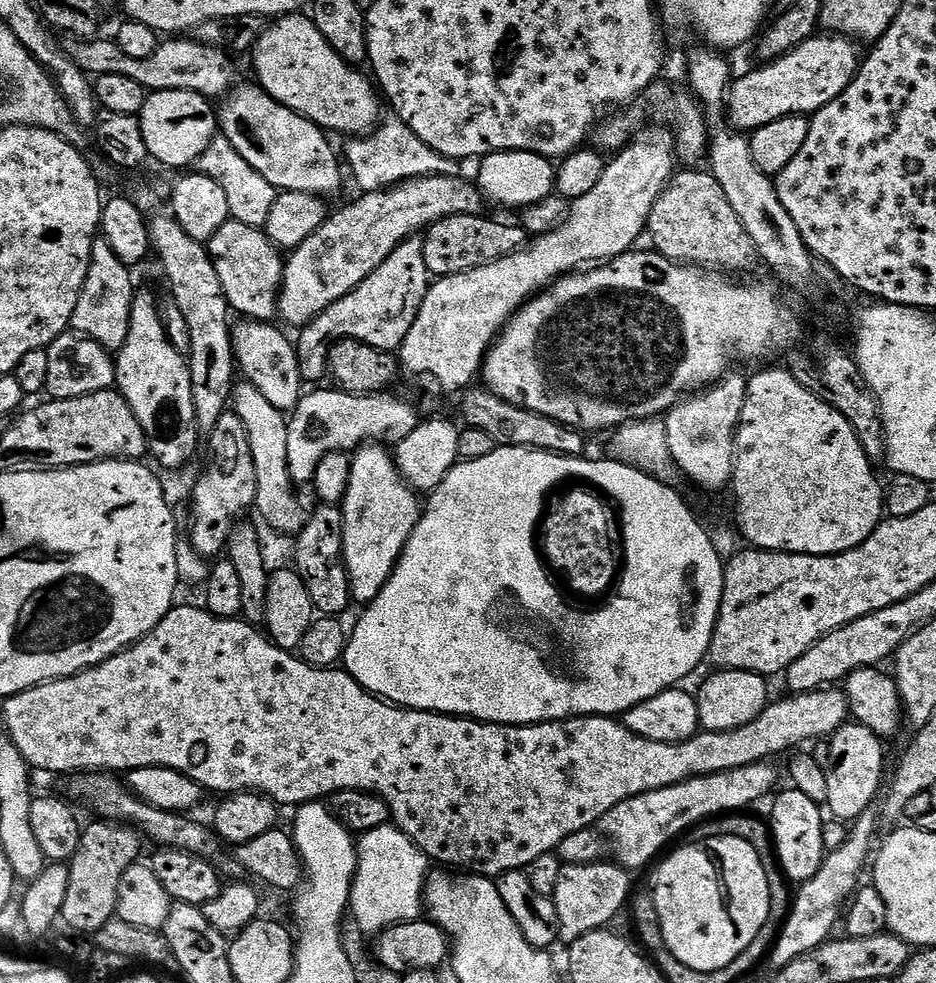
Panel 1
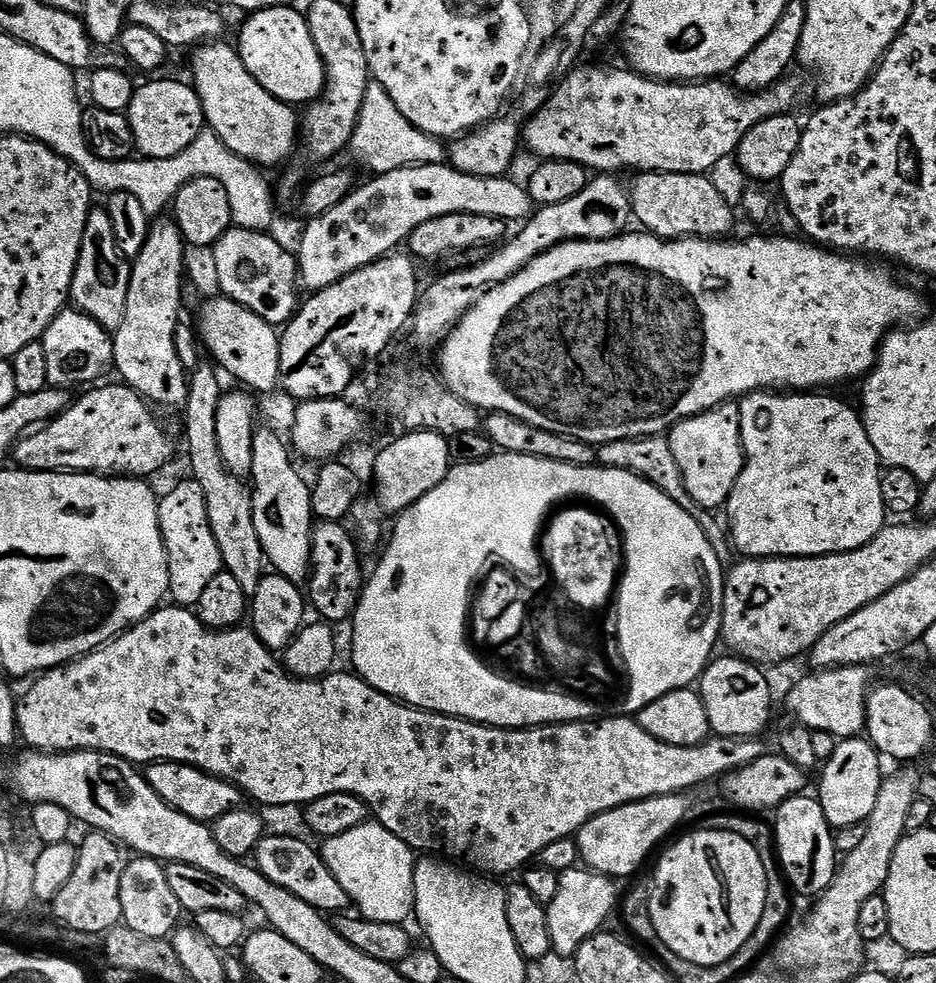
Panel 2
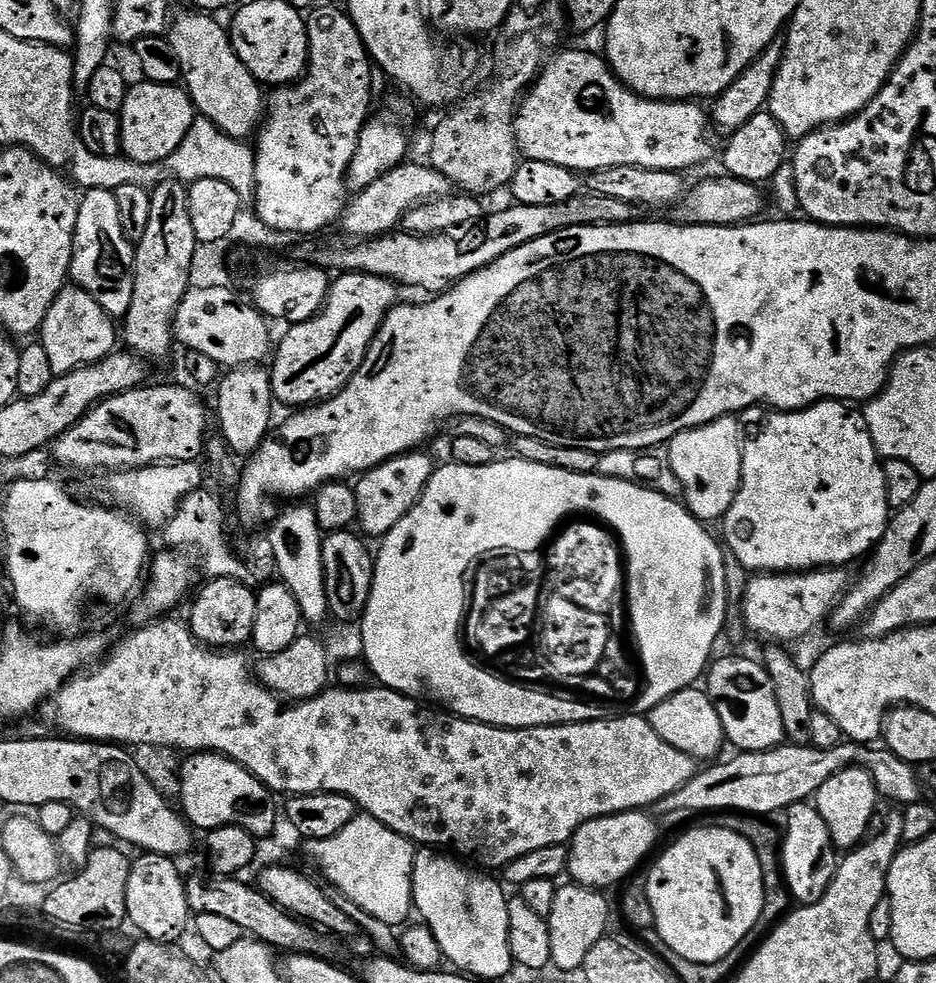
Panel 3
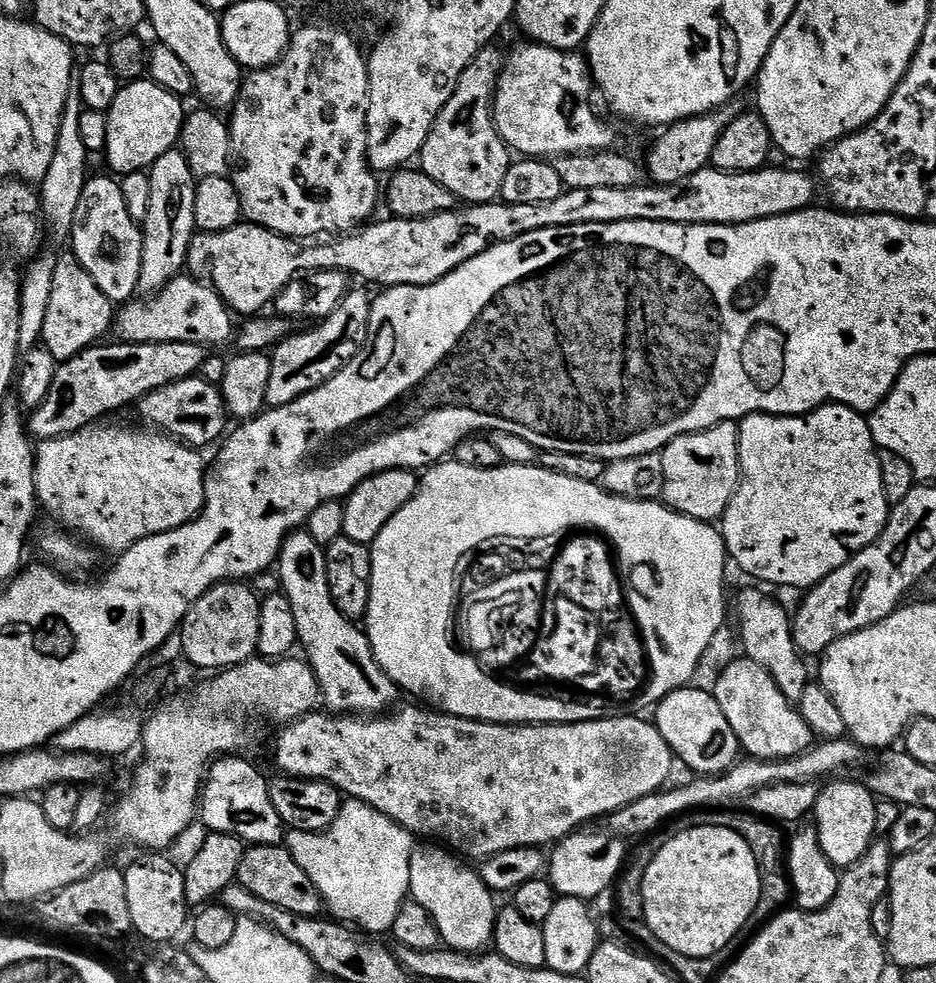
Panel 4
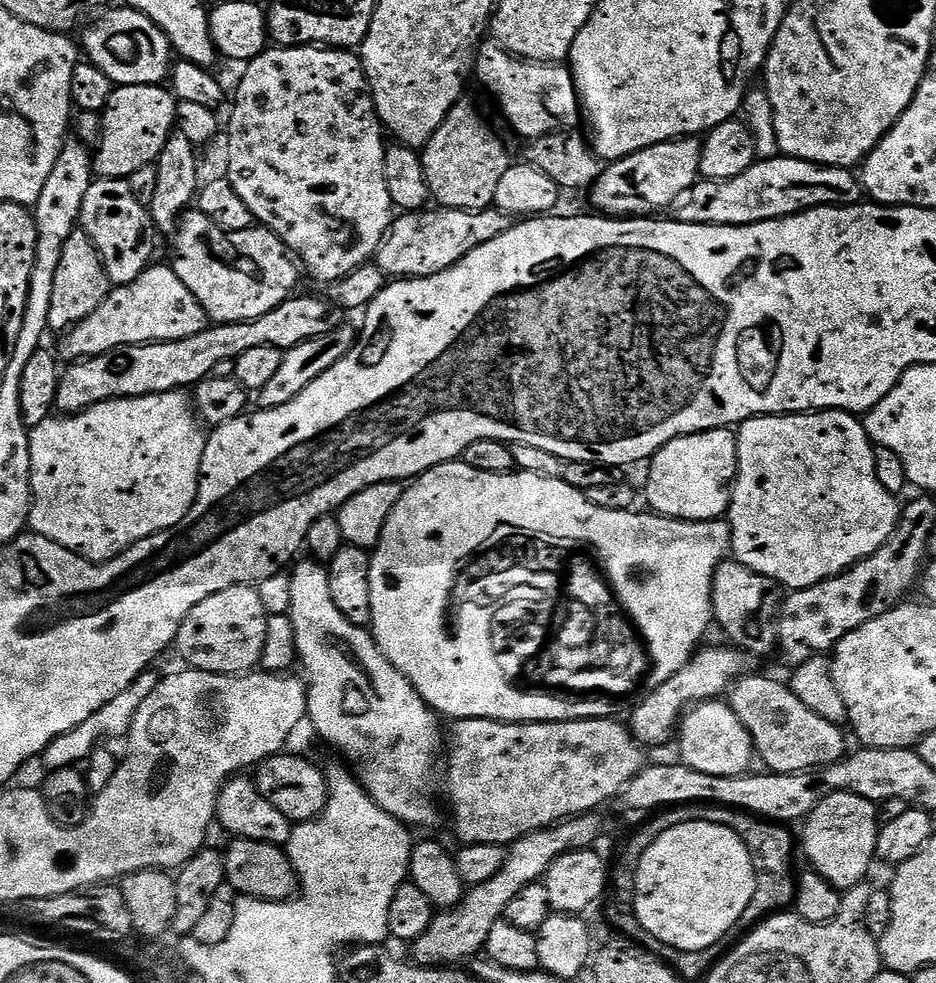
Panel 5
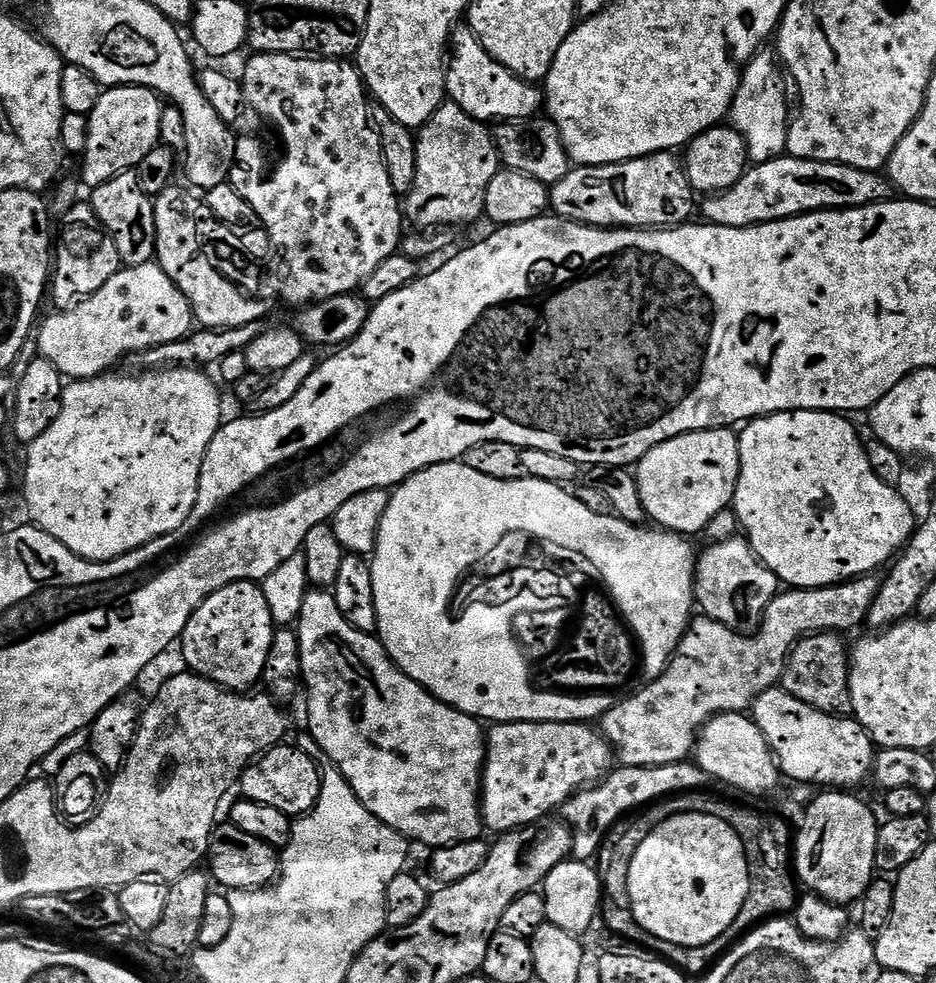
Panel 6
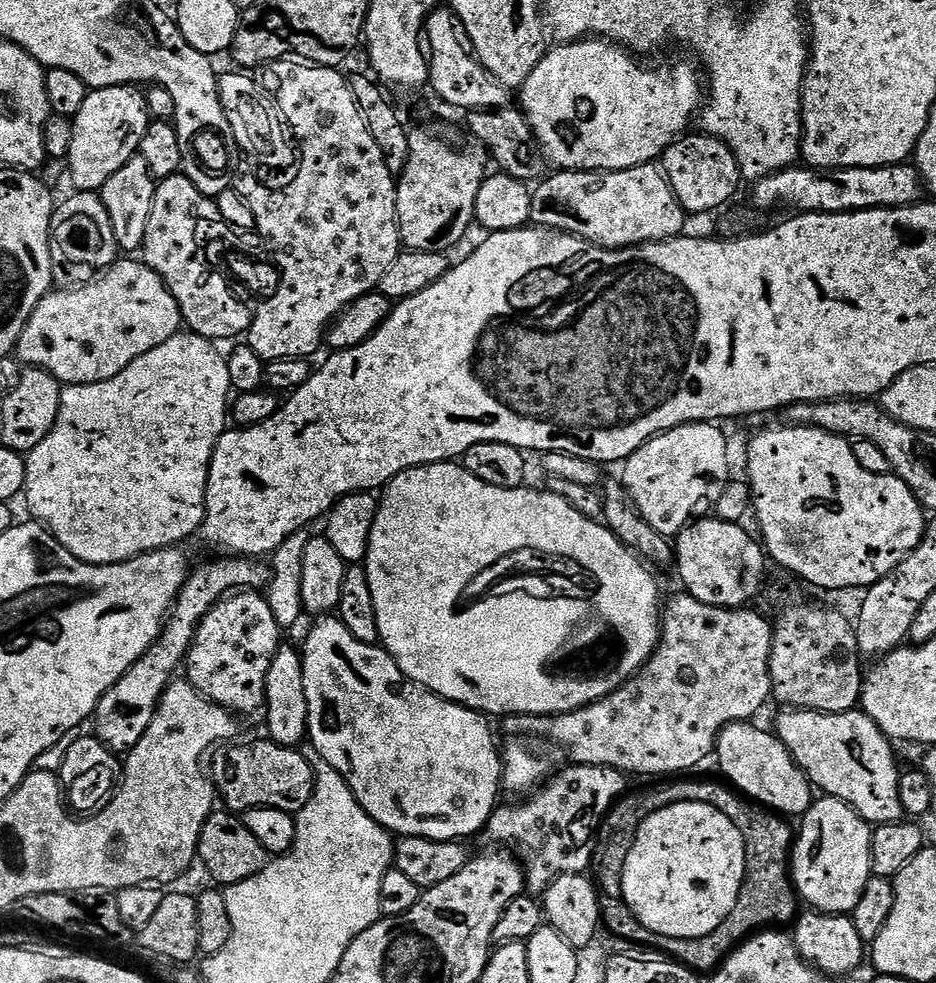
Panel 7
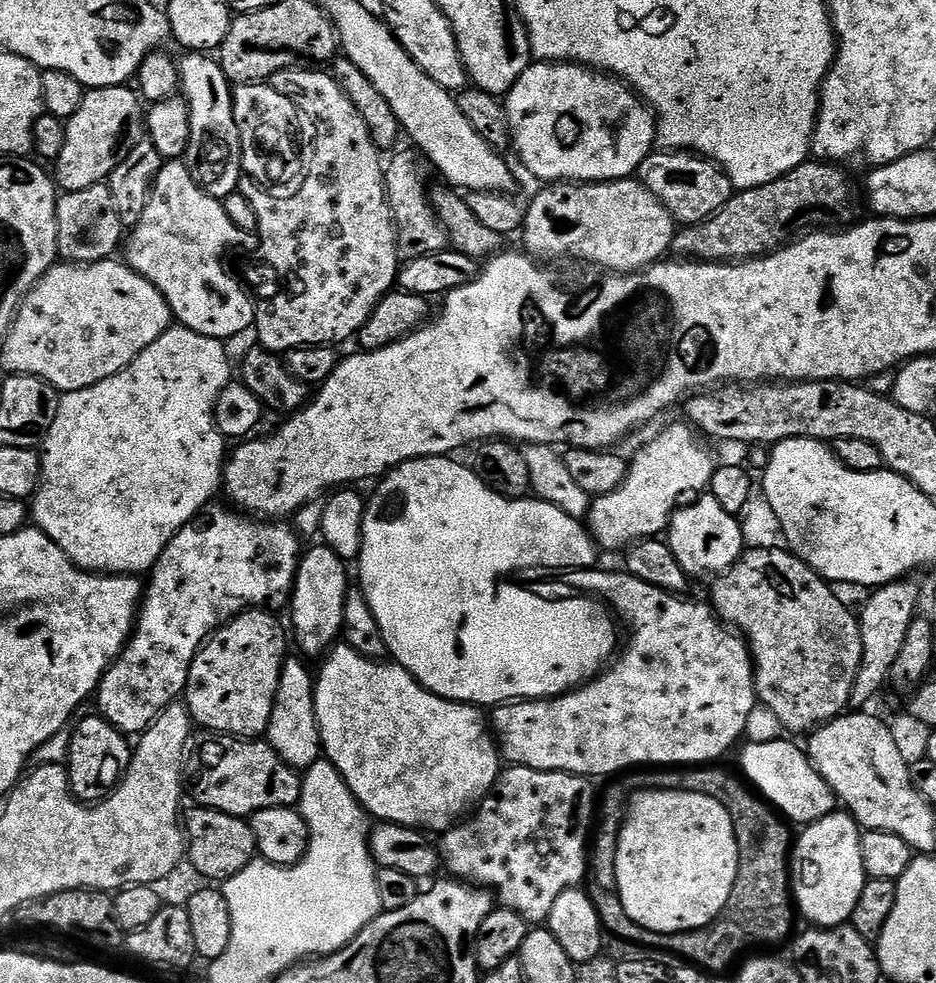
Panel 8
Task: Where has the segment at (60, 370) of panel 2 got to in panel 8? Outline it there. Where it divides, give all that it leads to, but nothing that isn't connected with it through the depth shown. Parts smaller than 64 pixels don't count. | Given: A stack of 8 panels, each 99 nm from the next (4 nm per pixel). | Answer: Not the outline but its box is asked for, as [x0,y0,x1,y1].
[56,183,126,264]

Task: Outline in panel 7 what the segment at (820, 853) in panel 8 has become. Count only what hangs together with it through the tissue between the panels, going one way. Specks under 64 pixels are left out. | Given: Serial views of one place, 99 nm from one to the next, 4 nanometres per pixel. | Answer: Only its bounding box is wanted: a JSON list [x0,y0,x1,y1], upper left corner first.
[790,795,873,914]

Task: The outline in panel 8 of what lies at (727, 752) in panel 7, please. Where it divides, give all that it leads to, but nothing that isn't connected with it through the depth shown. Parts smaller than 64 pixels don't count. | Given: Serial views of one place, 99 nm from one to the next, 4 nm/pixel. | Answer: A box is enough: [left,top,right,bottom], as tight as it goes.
[739,740,838,825]

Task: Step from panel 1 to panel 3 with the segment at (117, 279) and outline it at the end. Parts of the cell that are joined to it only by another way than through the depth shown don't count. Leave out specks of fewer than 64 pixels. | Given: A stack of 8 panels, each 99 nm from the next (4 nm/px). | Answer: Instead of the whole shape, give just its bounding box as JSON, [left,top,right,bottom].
[70,188,136,318]

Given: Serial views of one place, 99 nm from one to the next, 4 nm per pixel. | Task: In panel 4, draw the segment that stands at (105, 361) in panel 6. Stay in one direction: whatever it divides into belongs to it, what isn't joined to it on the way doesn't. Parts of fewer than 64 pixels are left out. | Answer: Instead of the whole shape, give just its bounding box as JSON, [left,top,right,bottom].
[114,275,234,346]

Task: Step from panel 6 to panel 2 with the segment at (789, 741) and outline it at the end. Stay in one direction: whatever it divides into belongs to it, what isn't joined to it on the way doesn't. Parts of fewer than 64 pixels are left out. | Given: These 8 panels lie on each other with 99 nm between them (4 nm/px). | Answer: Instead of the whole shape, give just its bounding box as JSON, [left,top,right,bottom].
[698,654,772,737]

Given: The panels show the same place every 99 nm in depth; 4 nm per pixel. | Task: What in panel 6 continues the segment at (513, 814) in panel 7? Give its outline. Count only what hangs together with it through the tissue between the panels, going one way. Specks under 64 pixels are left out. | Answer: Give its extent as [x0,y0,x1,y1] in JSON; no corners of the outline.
[562,760,706,861]

